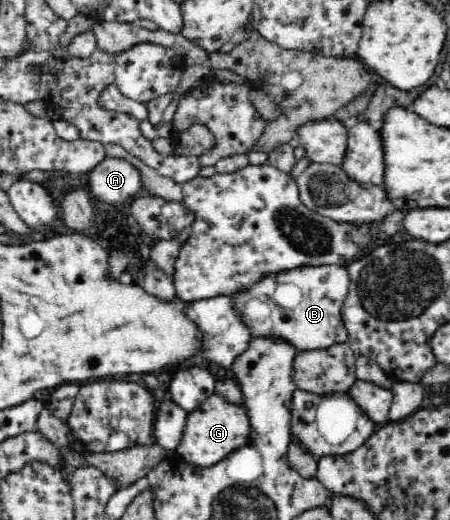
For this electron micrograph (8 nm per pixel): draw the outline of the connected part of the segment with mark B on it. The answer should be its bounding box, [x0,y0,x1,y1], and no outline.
[232,266,350,352]

